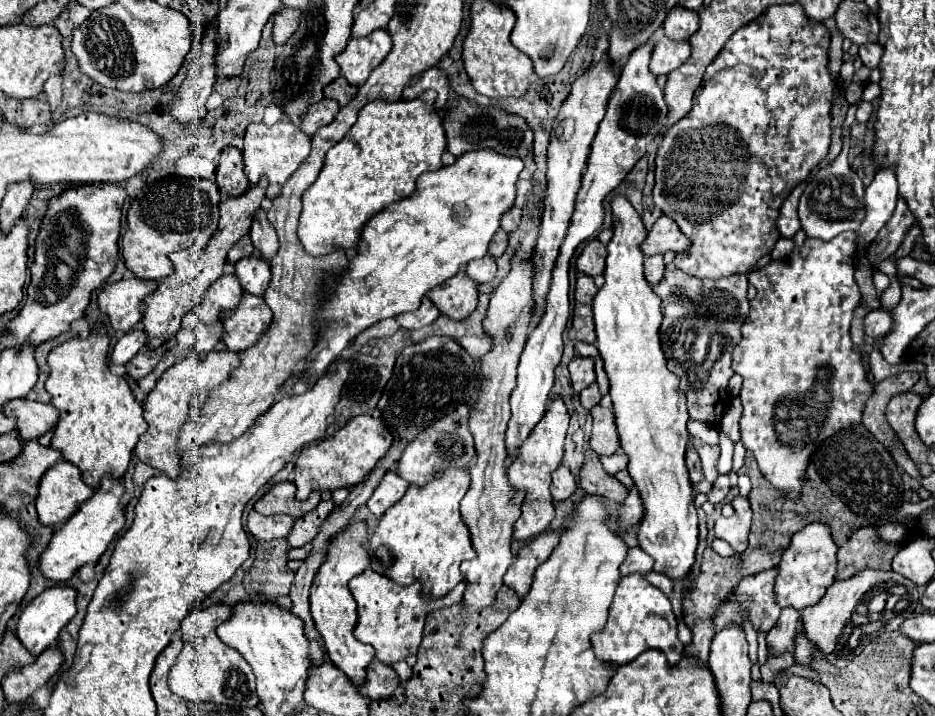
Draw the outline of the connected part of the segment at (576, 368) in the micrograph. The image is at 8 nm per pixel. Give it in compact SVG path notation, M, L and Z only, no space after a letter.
M574 357L568 363L568 371L570 371L570 381L572 381L574 393L580 393L584 387L588 387L590 383L596 381L594 361L590 357Z

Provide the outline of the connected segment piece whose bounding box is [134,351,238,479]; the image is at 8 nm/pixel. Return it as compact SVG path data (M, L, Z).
M210 351L206 355L194 353L178 363L174 363L170 369L164 371L164 375L156 381L156 387L148 393L144 407L144 419L148 423L148 429L142 433L134 447L134 457L138 461L158 469L160 473L166 473L170 479L176 479L180 473L180 455L176 455L176 439L180 433L180 427L188 419L190 407L200 405L204 397L208 395L210 387L216 387L216 383L222 383L228 379L232 369L236 369L236 353L232 351Z

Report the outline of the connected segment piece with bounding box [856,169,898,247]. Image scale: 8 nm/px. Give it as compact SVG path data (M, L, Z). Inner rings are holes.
M894 169L878 171L874 181L866 187L866 195L864 195L866 217L862 225L856 229L858 247L868 247L876 239L878 231L892 217L896 201L898 201L898 183Z

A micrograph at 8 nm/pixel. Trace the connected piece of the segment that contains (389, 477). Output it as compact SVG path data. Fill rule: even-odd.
M388 471L382 477L380 487L376 487L376 491L372 493L366 505L380 519L386 513L386 509L390 509L394 503L402 499L406 491L408 491L408 483L404 483L404 479L400 479L394 471Z

